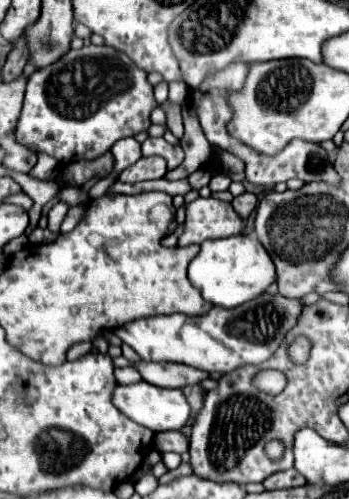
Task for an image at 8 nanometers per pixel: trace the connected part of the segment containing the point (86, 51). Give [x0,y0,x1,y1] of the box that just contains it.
[17,44,157,162]

